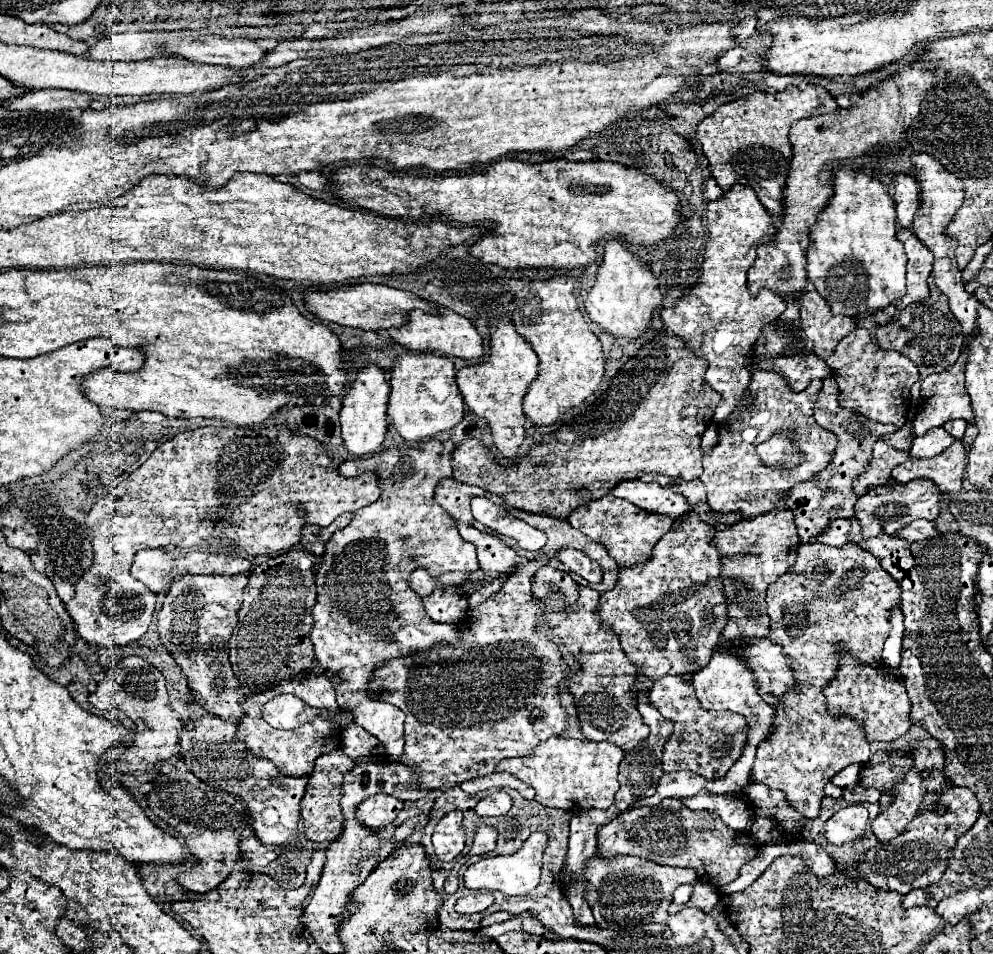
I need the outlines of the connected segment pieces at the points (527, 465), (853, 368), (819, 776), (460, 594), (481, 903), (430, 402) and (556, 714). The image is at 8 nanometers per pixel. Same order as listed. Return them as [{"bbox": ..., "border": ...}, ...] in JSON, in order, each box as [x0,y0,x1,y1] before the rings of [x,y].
[{"bbox":[452,328,722,520],"border":[[[650,328],[646,336],[634,342],[616,340],[608,358],[608,370],[604,374],[600,392],[584,402],[586,414],[582,412],[570,424],[564,424],[556,434],[542,438],[540,444],[530,450],[528,458],[520,460],[516,466],[500,466],[480,440],[466,440],[456,446],[452,454],[454,480],[484,490],[506,490],[498,496],[508,506],[532,514],[548,514],[560,520],[568,520],[568,512],[576,510],[576,506],[598,500],[610,494],[618,482],[638,478],[644,472],[696,480],[700,478],[702,470],[700,438],[708,428],[716,406],[722,402],[722,396],[704,384],[704,372],[706,362],[688,352],[684,342],[674,338],[670,330],[656,332]]]},{"bbox":[826,328,918,428],"border":[[[866,328],[852,330],[840,346],[826,358],[832,376],[840,388],[840,406],[876,420],[882,424],[894,424],[896,428],[906,424],[910,408],[910,388],[918,380],[918,368],[902,354],[880,350]]]},{"bbox":[750,542,900,818],"border":[[[822,542],[802,544],[796,564],[768,586],[766,602],[770,616],[770,638],[772,642],[782,646],[784,654],[792,658],[798,690],[784,694],[782,706],[774,706],[776,730],[758,746],[750,782],[766,784],[770,788],[776,786],[776,790],[782,790],[786,794],[790,806],[802,812],[802,816],[806,818],[818,816],[824,786],[836,772],[854,762],[864,764],[870,758],[870,740],[864,734],[864,726],[860,726],[860,722],[852,722],[852,718],[832,718],[832,714],[828,714],[828,708],[824,706],[824,686],[828,686],[828,682],[840,668],[840,656],[834,648],[840,646],[844,654],[852,654],[864,664],[880,662],[882,646],[890,634],[890,616],[894,608],[900,606],[900,594],[900,584],[880,566],[880,560],[868,554],[868,550],[860,550],[860,546],[854,542],[848,542],[840,548]]]},{"bbox":[424,586,468,624],"border":[[[453,586],[436,588],[430,596],[424,598],[426,614],[436,622],[460,624],[466,618],[468,604],[463,590]]]},{"bbox":[456,892,494,914],"border":[[[480,892],[478,894],[470,894],[464,896],[456,902],[456,910],[462,914],[472,914],[472,912],[482,912],[489,908],[494,902],[494,897],[491,893]]]},{"bbox":[388,354,464,442],"border":[[[402,354],[390,376],[388,418],[406,442],[424,442],[458,426],[464,418],[464,400],[454,378],[454,364],[434,354]]]},{"bbox":[372,556,570,788],"border":[[[538,556],[538,558],[530,560],[524,568],[518,568],[516,572],[512,572],[512,576],[506,580],[506,584],[502,586],[502,590],[494,598],[490,598],[488,602],[484,602],[476,610],[470,610],[468,618],[466,618],[466,626],[460,628],[462,630],[462,638],[464,638],[464,642],[460,644],[460,648],[438,646],[438,648],[432,648],[432,650],[420,652],[414,658],[390,660],[390,662],[386,662],[384,666],[380,666],[376,670],[374,680],[372,680],[374,698],[390,702],[390,704],[398,706],[406,714],[406,722],[404,722],[404,740],[406,740],[406,746],[404,746],[404,756],[400,758],[400,762],[418,768],[418,772],[420,772],[420,780],[418,782],[424,788],[442,788],[442,786],[452,786],[456,782],[466,782],[466,780],[472,780],[472,778],[478,778],[478,776],[488,776],[488,774],[494,772],[494,768],[496,768],[496,764],[500,760],[530,754],[540,742],[544,742],[544,740],[548,740],[552,736],[562,736],[566,732],[566,728],[568,728],[568,714],[564,712],[564,706],[560,702],[560,686],[570,678],[568,662],[562,656],[560,646],[556,642],[548,640],[546,626],[540,622],[540,616],[538,616],[539,606],[536,604],[534,598],[530,598],[534,574],[536,574],[536,570],[540,570],[540,566],[546,566],[546,564],[548,564],[548,556]]]}]

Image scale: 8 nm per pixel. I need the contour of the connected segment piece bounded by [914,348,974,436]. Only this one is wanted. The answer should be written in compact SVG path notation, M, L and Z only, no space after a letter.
M968 348L960 354L960 358L956 360L956 364L948 366L948 370L940 372L940 374L932 374L922 382L922 390L920 390L920 404L914 418L914 436L924 436L928 430L944 426L948 420L954 418L962 418L968 424L974 422L974 410L972 410L972 402L968 398L968 392L964 388L964 366L968 360Z

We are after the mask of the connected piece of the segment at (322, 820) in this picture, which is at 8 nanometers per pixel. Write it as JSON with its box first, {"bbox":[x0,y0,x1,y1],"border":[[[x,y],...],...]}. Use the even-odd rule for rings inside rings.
{"bbox":[300,750,354,844],"border":[[[334,750],[314,764],[314,774],[308,778],[308,786],[302,798],[300,814],[304,820],[304,834],[312,842],[330,844],[344,832],[344,816],[340,814],[340,786],[344,780],[344,774],[354,766],[352,758],[348,758],[342,750]]]}

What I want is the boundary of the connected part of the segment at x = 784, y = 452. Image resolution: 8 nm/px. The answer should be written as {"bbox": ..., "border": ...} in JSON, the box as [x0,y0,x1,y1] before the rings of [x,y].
{"bbox":[756,429,802,468],"border":[[[788,429],[772,436],[756,447],[756,453],[766,466],[792,468],[802,462],[802,454],[794,448],[791,440],[793,429]]]}

